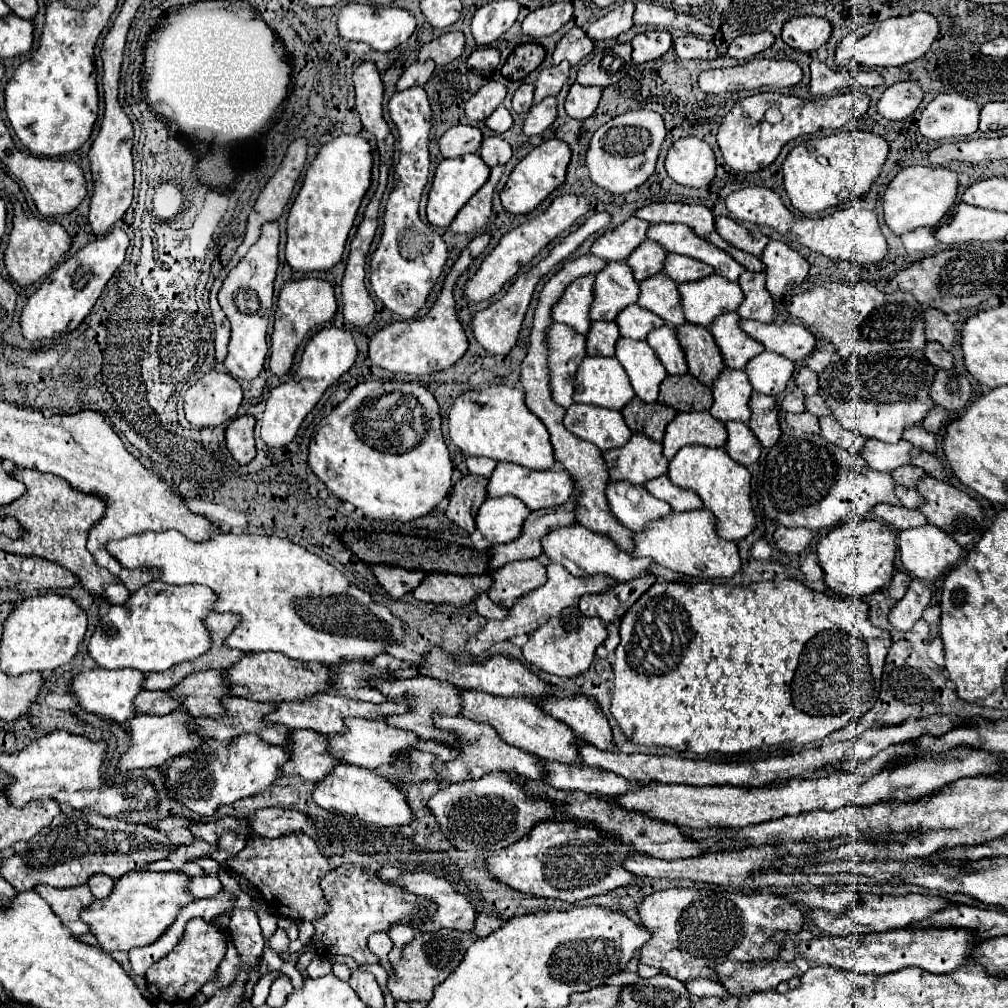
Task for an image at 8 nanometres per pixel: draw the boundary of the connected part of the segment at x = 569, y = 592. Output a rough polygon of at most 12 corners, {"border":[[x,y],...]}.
{"border":[[560,563],[502,621],[490,619],[466,649],[532,633],[582,595],[616,585],[606,575],[574,577]]}

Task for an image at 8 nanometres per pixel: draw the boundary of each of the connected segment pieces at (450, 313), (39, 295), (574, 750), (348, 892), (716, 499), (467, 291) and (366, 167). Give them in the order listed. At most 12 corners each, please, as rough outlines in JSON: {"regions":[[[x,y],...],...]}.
{"regions":[[[476,235],[430,311],[390,323],[368,343],[374,365],[426,375],[468,349],[452,287],[486,249]],[[122,229],[66,259],[28,297],[26,339],[74,331],[124,261]],[[460,691],[466,719],[550,761],[580,763],[580,741],[534,699]],[[354,865],[322,879],[320,955],[380,961],[370,933],[424,919],[426,899]],[[682,447],[668,467],[740,541],[754,529],[750,473],[726,449]],[[582,195],[556,197],[508,231],[466,281],[464,297],[490,299],[586,213]],[[370,143],[320,147],[288,213],[294,271],[342,259],[372,177]]]}

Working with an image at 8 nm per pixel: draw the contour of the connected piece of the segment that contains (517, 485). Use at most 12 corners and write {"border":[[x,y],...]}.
{"border":[[498,463],[488,497],[518,497],[530,511],[574,493],[564,469]]}

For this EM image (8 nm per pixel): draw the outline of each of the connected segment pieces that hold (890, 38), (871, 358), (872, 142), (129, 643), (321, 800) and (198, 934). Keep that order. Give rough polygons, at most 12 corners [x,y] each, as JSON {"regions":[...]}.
{"regions":[[[916,11],[852,31],[838,43],[847,70],[900,67],[938,35],[934,15]],[[924,351],[836,359],[818,395],[848,431],[898,443],[934,407]],[[840,131],[796,145],[782,165],[798,211],[864,197],[888,143]],[[150,581],[96,625],[102,669],[166,671],[210,647],[214,591]],[[336,765],[312,801],[360,821],[412,819],[400,789],[374,771]],[[190,919],[178,945],[148,969],[168,1003],[202,989],[226,953],[226,933]]]}

